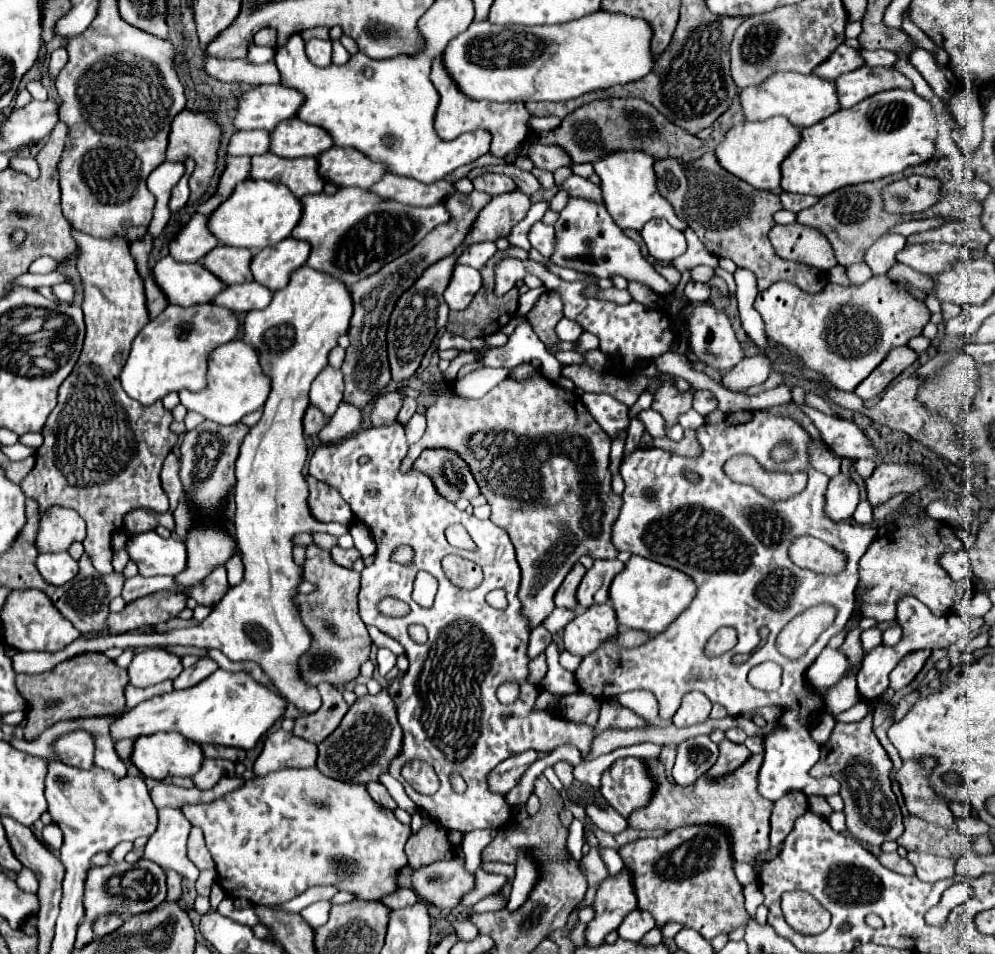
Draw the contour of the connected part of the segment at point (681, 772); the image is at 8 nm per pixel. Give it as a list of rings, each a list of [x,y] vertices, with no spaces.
[[[692,737],[678,745],[676,763],[672,767],[672,777],[678,785],[692,785],[700,775],[704,775],[718,759],[718,745],[706,737]]]

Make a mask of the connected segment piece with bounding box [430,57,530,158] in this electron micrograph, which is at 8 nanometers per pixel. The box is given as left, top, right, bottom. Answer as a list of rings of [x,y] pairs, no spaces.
[[[440,57],[432,63],[430,79],[432,79],[436,91],[440,93],[440,105],[438,105],[436,117],[434,117],[434,129],[436,129],[440,139],[452,141],[452,139],[460,137],[462,133],[468,133],[468,131],[474,131],[474,129],[488,129],[492,133],[490,152],[496,157],[504,158],[506,153],[514,151],[514,147],[520,145],[528,137],[530,113],[526,111],[524,103],[494,103],[494,101],[472,101],[472,99],[466,99],[456,89],[456,85],[446,75],[446,71],[442,69]]]

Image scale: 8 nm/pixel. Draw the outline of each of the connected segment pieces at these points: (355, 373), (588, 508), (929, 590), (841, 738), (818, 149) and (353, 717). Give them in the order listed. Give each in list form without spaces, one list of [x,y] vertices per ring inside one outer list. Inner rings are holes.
[[[480,191],[472,193],[454,193],[446,201],[446,209],[452,213],[452,219],[446,225],[438,225],[430,235],[422,239],[416,247],[412,247],[406,255],[400,255],[386,267],[382,267],[378,273],[362,279],[360,283],[354,283],[350,289],[352,303],[354,303],[354,315],[350,321],[348,337],[350,337],[350,347],[346,349],[346,359],[342,363],[342,373],[344,373],[344,401],[364,407],[370,403],[388,383],[390,383],[390,367],[388,367],[388,355],[386,355],[386,327],[388,327],[388,317],[392,313],[392,307],[396,299],[414,285],[414,281],[422,275],[426,267],[436,263],[438,259],[444,259],[456,251],[458,245],[462,245],[470,225],[478,217],[478,213],[488,205],[492,197]]]
[[[540,373],[530,375],[530,379],[504,379],[480,399],[462,395],[436,399],[436,403],[426,409],[426,419],[426,433],[418,443],[410,445],[401,471],[410,470],[424,449],[436,447],[454,451],[468,463],[480,493],[492,507],[490,521],[508,531],[516,549],[522,571],[518,599],[522,603],[522,615],[526,615],[530,623],[530,631],[534,631],[542,619],[554,611],[552,597],[580,555],[590,555],[592,559],[616,559],[618,555],[610,533],[622,509],[622,497],[614,495],[610,485],[610,435],[594,421],[576,391],[558,387]]]
[[[928,519],[920,527],[910,527],[910,529],[896,529],[880,535],[869,545],[867,551],[859,562],[860,587],[866,589],[864,599],[862,599],[862,615],[864,617],[874,617],[876,621],[892,621],[896,617],[896,601],[902,595],[914,595],[918,597],[936,617],[948,615],[952,611],[952,579],[950,575],[942,569],[940,557],[944,553],[956,553],[960,551],[960,539],[952,533],[952,529],[940,521]]]
[[[866,701],[870,711],[862,721],[856,723],[836,723],[830,739],[822,745],[822,753],[818,763],[810,769],[812,777],[826,777],[826,775],[836,775],[836,779],[840,781],[840,795],[844,799],[844,815],[846,815],[846,825],[848,825],[848,833],[858,839],[860,843],[868,843],[868,845],[882,845],[884,841],[896,841],[902,833],[904,833],[904,825],[902,825],[902,813],[900,813],[900,805],[896,801],[896,795],[892,793],[890,787],[890,769],[892,769],[892,761],[888,757],[888,753],[884,751],[884,747],[880,745],[880,741],[874,735],[872,729],[872,713],[878,707],[878,701]]]
[[[890,89],[876,93],[860,101],[852,109],[838,109],[834,115],[818,121],[818,125],[802,129],[802,143],[794,151],[790,151],[790,155],[782,161],[780,187],[782,191],[788,193],[824,197],[846,185],[858,185],[900,173],[906,167],[924,163],[932,155],[936,155],[934,149],[936,133],[938,133],[938,121],[932,105],[922,97],[918,97],[912,89]]]
[[[386,687],[376,695],[364,695],[348,709],[336,731],[318,745],[316,767],[326,777],[348,781],[348,783],[368,783],[378,781],[378,775],[388,771],[388,763],[398,755],[402,747],[402,729],[396,719],[396,707],[390,699]]]

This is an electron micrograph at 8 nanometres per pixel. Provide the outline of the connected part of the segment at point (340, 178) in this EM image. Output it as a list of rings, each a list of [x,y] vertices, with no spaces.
[[[330,147],[318,155],[318,173],[336,187],[370,189],[386,169],[352,147]]]

